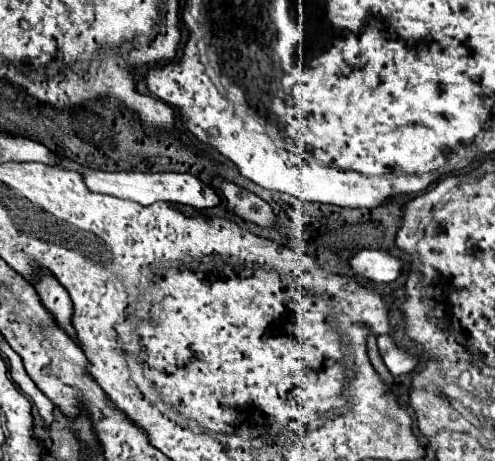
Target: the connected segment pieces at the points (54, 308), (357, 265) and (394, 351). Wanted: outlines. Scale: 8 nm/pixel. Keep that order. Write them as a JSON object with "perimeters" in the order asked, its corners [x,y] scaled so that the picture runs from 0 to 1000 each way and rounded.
{"perimeters":[[[[83,592],[83,597],[87,597],[87,605],[75,614],[79,623],[71,623],[71,627],[83,640],[87,662],[111,683],[115,701],[156,740],[152,714],[143,709],[143,670],[147,670],[147,662],[143,662],[143,649],[139,649],[135,631],[119,618],[119,610],[111,610],[111,601],[103,601],[103,592],[99,597]]],[[[758,540],[725,544],[705,570],[717,592],[762,614],[798,610],[814,584],[814,566],[806,557],[794,557],[782,544],[758,544]]],[[[786,727],[762,731],[762,748],[770,761],[770,774],[790,805],[790,813],[810,813],[810,809],[830,809],[842,792],[842,774],[830,770],[826,761],[810,757]]]]}

